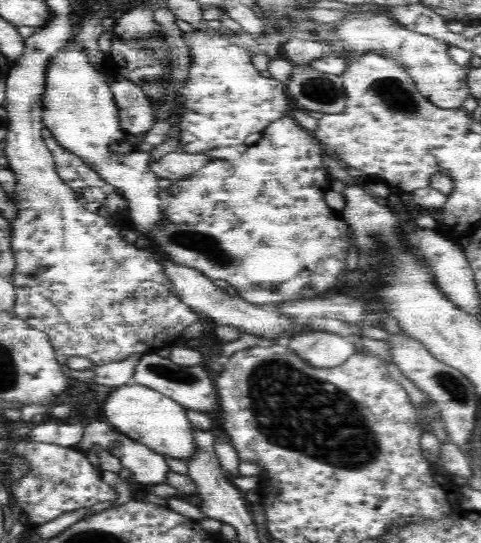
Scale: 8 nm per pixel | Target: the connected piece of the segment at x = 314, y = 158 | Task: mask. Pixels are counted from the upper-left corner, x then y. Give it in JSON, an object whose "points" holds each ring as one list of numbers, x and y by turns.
{"points":[[287,115,271,123,262,133,263,137,259,140,259,143,250,145,239,161,227,161,225,159,225,161,221,161,213,167,199,169,191,179,175,181,170,189,160,189,158,195,163,208,165,208,165,211,163,211,165,221,161,225,157,225,149,233,149,237,158,244,160,253,167,255,174,263,191,267,212,280,224,279,229,283,231,292,235,289,237,293,234,294,249,303,273,304,276,307,276,304,291,300,314,298,321,295,323,291,331,289,337,283,337,275,346,269,351,237,348,223,344,221,339,212,327,206,325,199,323,199,323,195,332,190,332,182,327,176,328,172,323,167,324,151,321,149,321,143,312,136,310,131,305,130,296,120]]}

